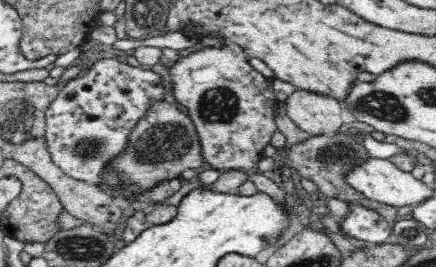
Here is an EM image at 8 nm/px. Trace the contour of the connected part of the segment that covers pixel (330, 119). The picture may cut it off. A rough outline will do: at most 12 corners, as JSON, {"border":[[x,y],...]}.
{"border":[[296,89],[283,104],[295,126],[312,136],[345,123],[341,103]]}

